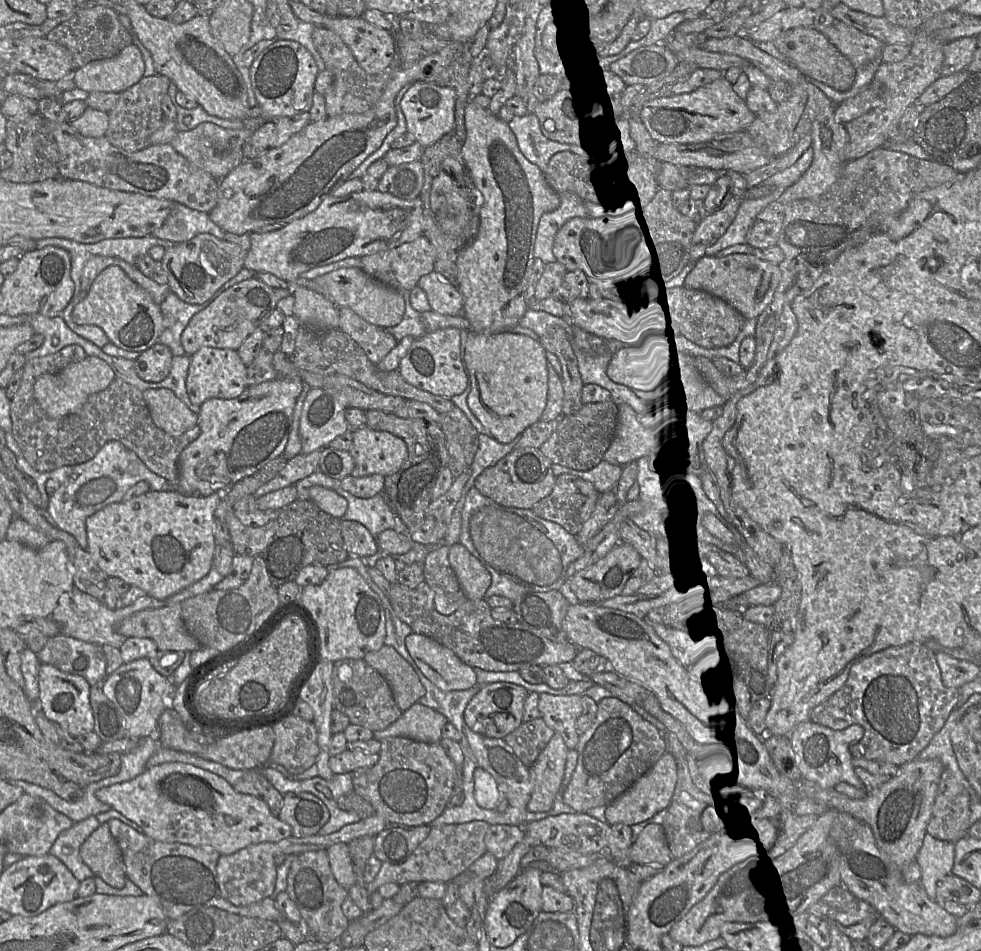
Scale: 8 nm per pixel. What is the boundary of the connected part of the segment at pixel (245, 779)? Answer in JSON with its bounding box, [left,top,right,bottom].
[233,768,284,817]

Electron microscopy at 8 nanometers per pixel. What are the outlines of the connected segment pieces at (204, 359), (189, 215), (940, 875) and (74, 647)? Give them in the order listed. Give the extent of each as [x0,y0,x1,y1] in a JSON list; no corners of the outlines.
[[186,347,248,406],[152,203,225,244],[915,833,954,901],[36,634,106,686]]

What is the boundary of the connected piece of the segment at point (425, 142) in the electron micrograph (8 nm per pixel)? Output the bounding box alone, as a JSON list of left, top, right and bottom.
[400,81,455,148]

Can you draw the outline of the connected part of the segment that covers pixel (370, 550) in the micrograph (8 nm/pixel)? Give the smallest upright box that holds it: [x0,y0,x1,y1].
[341,520,379,557]

